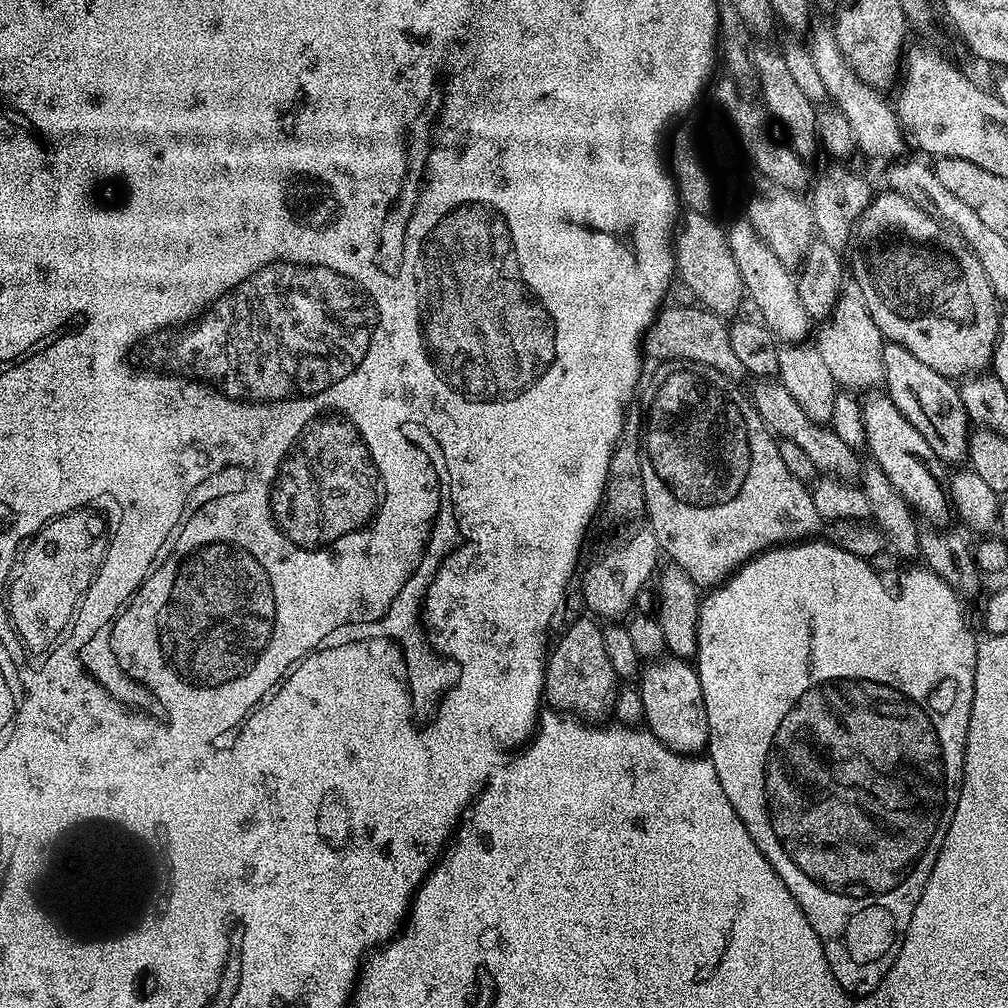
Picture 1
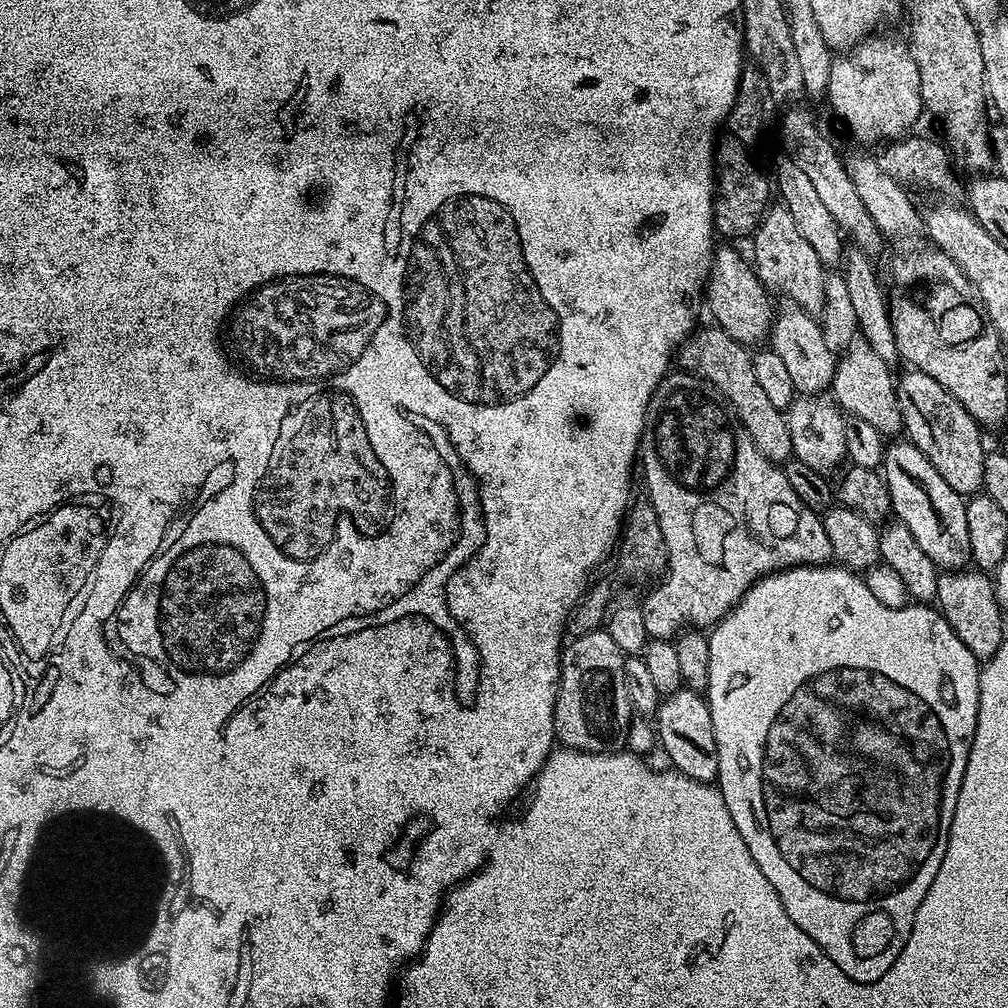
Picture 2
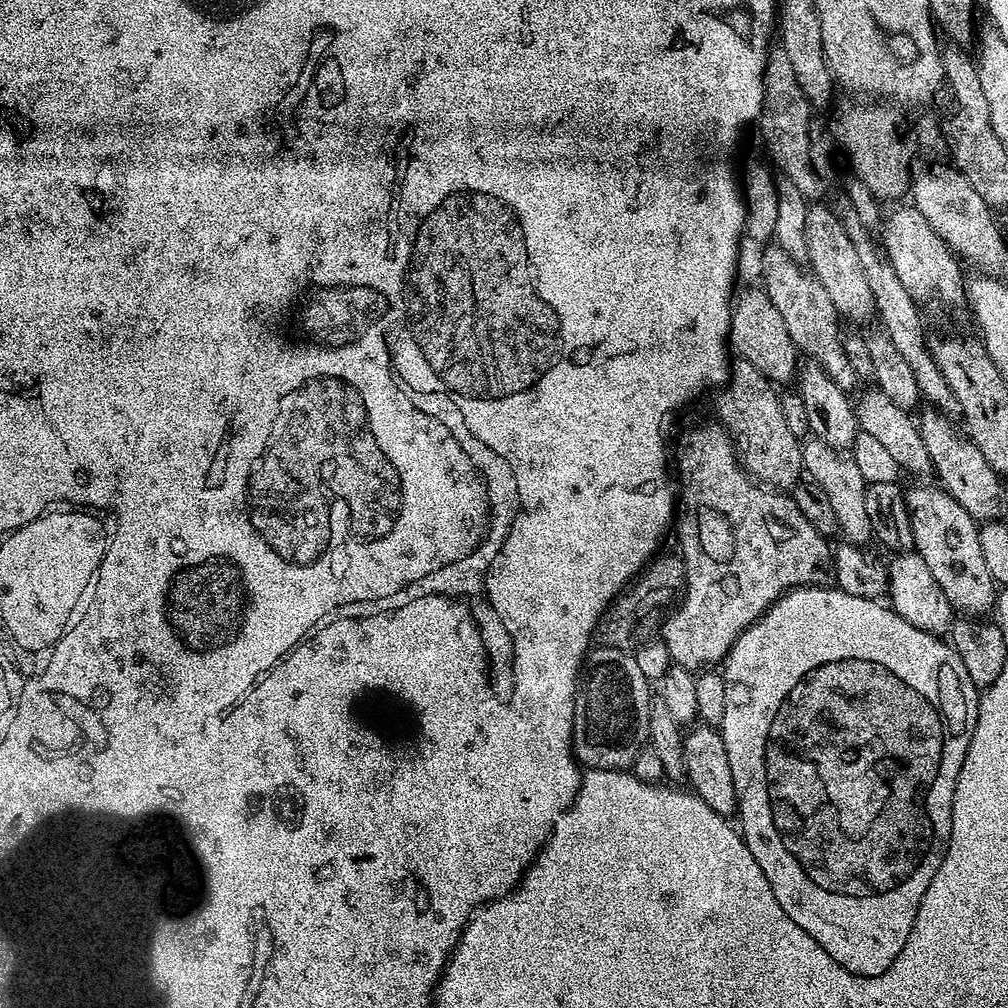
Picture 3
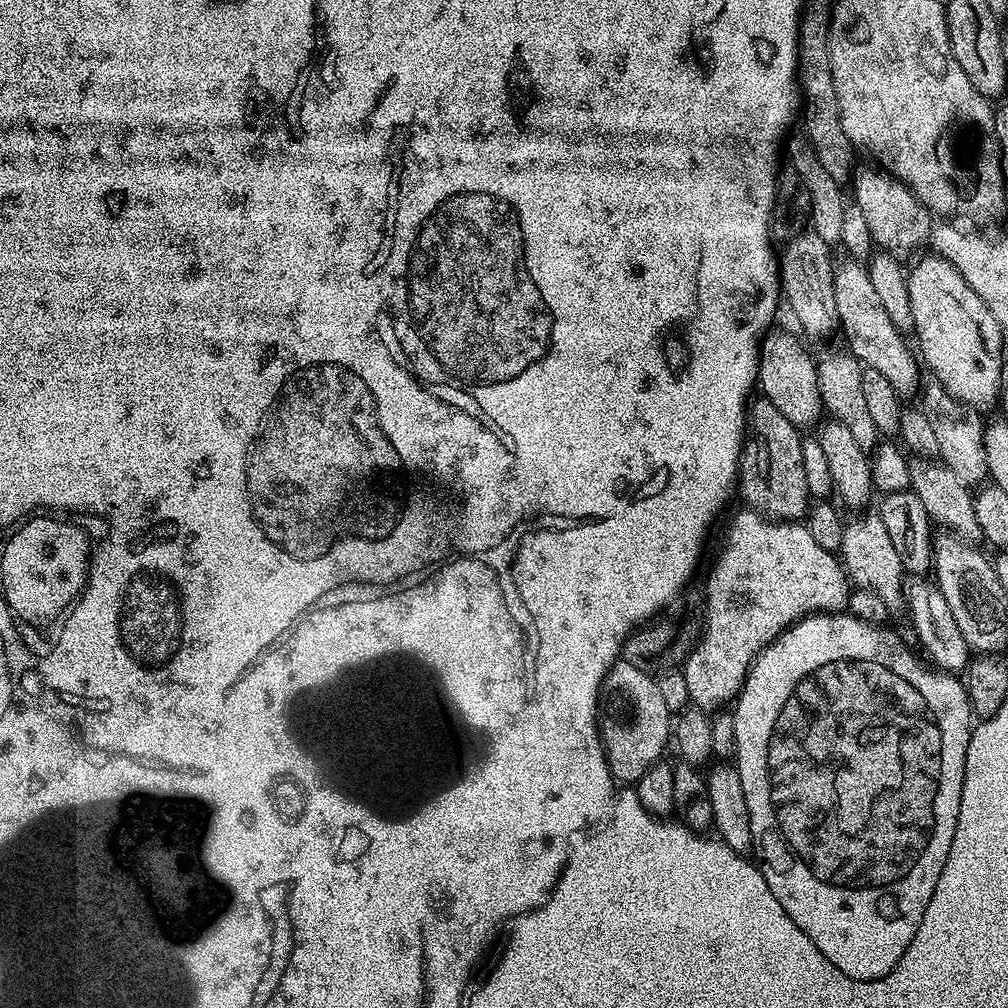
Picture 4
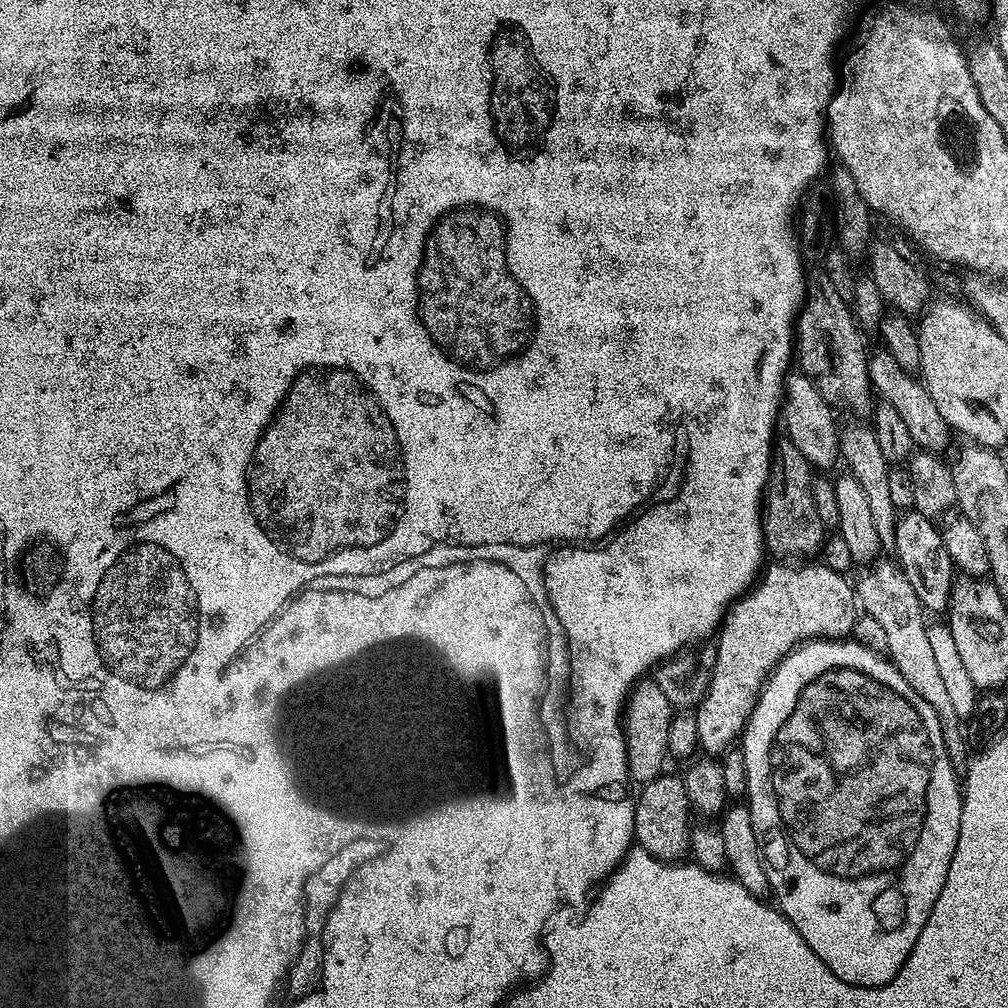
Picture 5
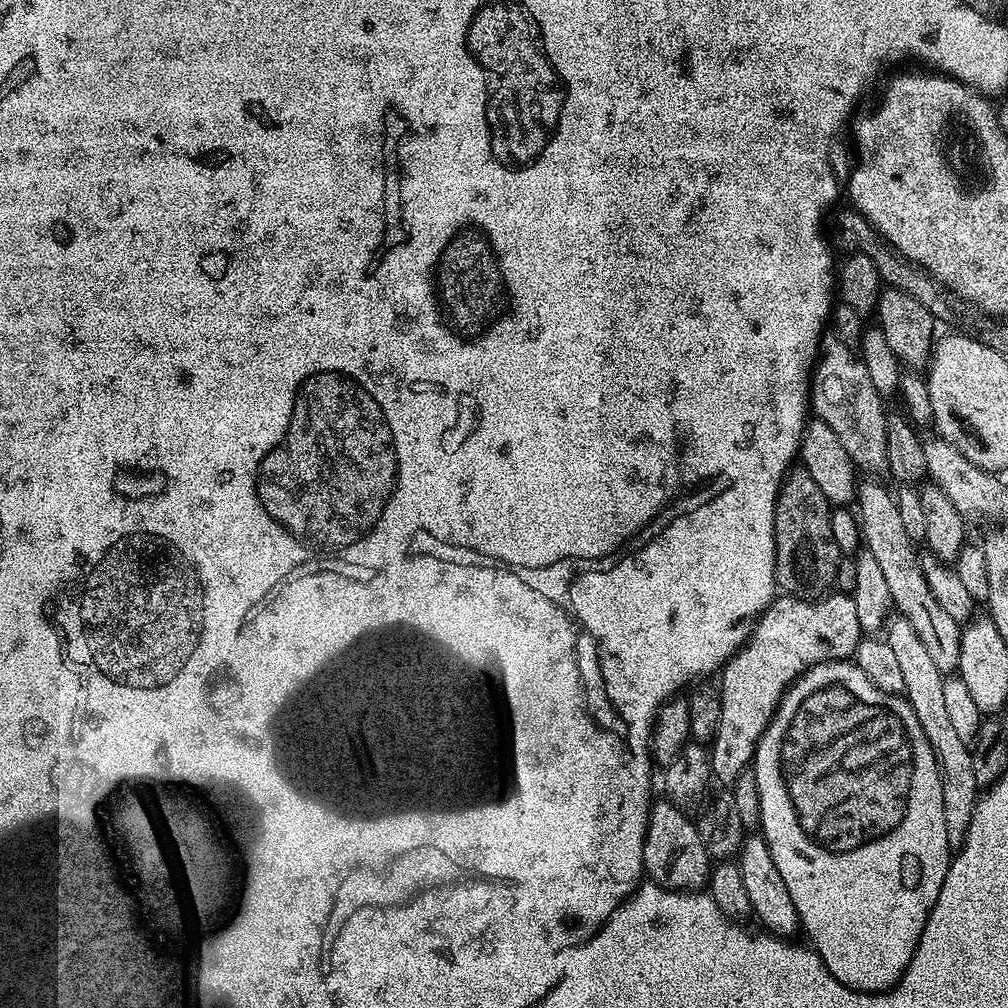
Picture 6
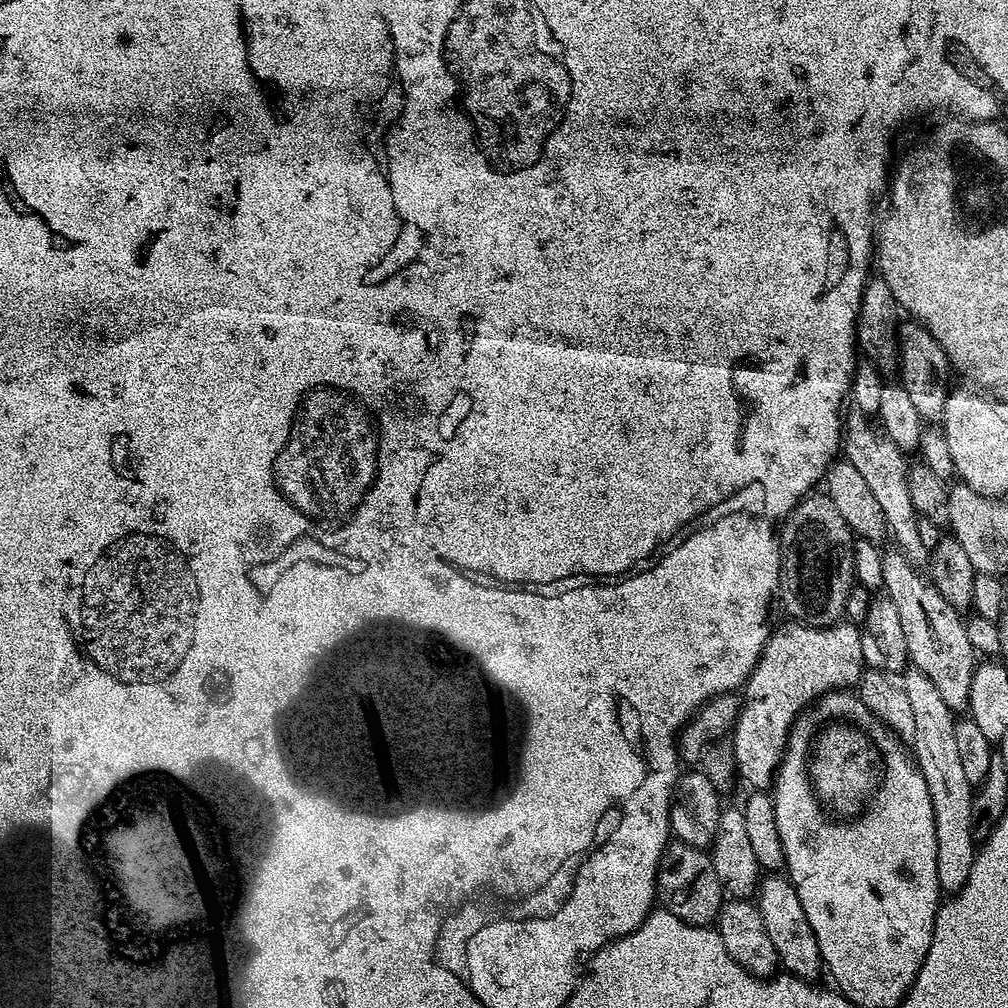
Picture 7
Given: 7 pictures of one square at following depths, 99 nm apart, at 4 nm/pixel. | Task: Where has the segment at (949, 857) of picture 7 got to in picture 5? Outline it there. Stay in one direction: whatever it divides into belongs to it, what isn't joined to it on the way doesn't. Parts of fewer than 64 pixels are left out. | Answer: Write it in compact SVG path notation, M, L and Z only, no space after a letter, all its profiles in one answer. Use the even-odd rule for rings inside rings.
M877 559L871 566L865 567L864 572L860 576L860 581L855 581L856 599L862 605L863 611L869 616L878 618L878 622L884 629L886 634L886 646L888 651L886 656L892 661L892 665L902 674L902 678L906 678L906 682L910 682L910 686L914 686L914 690L918 690L918 694L922 694L922 698L926 698L926 702L930 702L930 706L934 706L934 710L938 714L941 724L944 725L944 745L948 751L948 757L952 759L952 763L960 766L969 759L970 752L964 749L964 736L955 728L958 724L958 718L954 714L954 706L950 706L950 697L946 694L946 686L942 683L938 666L934 659L934 653L930 646L930 638L928 637L929 621L926 617L926 611L918 600L918 595L914 594L914 589L907 581L906 574L900 568L899 564L891 560Z

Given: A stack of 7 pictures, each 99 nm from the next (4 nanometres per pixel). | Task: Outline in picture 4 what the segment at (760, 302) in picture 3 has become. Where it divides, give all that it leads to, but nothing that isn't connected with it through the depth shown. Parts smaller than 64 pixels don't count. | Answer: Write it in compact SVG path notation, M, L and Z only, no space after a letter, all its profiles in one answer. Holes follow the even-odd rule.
M769 331L761 343L759 391L764 391L761 392L763 399L768 400L774 406L778 406L778 410L782 410L782 414L786 414L786 418L790 418L790 422L797 428L801 430L811 429L808 427L812 423L815 425L821 419L820 412L825 411L818 390L816 360L804 349L803 342L805 343L805 341L799 335L796 337L791 336L788 332L776 331Z

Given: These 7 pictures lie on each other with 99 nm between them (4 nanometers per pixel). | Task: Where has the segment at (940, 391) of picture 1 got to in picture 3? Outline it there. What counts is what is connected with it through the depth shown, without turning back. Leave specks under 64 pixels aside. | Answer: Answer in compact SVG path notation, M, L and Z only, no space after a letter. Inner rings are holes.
M931 406L925 409L921 416L918 416L918 427L926 444L927 453L931 456L933 471L941 480L939 483L979 523L997 519L1002 511L1001 477L971 440L962 435L958 428L957 430L954 428L949 421L951 419L945 413Z

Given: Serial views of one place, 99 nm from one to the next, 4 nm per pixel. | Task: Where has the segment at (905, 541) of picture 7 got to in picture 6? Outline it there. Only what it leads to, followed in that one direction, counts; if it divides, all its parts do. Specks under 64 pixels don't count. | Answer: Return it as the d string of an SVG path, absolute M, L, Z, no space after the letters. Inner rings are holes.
M835 334L823 337L814 371L810 376L810 408L838 434L838 442L856 463L857 469L880 474L887 469L887 428L889 413L884 413L885 397L870 380L870 370L853 349L843 345Z

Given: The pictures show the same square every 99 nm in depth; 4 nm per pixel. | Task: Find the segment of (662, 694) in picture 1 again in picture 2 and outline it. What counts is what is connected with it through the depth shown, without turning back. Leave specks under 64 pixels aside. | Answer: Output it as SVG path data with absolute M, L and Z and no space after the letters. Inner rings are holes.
M679 687L667 693L660 701L654 717L659 747L664 747L675 771L691 780L712 784L718 777L718 746L714 742L714 726L710 718L707 699L692 688Z

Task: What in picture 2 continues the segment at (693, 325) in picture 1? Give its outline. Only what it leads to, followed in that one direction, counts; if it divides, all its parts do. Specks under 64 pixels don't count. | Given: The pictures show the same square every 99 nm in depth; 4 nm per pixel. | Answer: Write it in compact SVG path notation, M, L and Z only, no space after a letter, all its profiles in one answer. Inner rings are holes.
M719 326L711 327L697 327L694 334L680 345L678 356L684 359L683 367L695 370L701 377L704 375L714 387L720 388L721 394L725 396L723 399L764 457L773 462L787 461L792 456L788 421L783 411L774 408L758 383L752 365L753 353L745 345L730 338L730 334L726 334Z

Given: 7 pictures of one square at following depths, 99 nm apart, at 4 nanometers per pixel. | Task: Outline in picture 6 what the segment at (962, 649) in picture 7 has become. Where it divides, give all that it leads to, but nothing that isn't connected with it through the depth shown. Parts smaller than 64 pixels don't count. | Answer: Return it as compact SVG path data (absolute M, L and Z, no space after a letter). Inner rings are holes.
M864 479L857 483L854 508L858 513L860 534L866 545L866 551L874 554L874 559L878 561L878 567L882 569L882 574L886 578L886 586L890 586L890 594L895 609L899 615L906 617L910 626L914 626L914 634L918 634L918 638L922 638L922 646L926 646L926 651L930 654L934 666L938 666L938 670L945 674L955 673L960 666L961 625L956 624L955 620L942 610L938 604L938 599L934 598L934 594L930 592L930 586L927 585L926 578L923 576L923 570L920 569L921 557L918 553L916 554L917 545L910 538L910 534L906 534L902 517L898 515L898 506L893 491L890 488L888 490L886 485L879 484L876 481L879 479Z

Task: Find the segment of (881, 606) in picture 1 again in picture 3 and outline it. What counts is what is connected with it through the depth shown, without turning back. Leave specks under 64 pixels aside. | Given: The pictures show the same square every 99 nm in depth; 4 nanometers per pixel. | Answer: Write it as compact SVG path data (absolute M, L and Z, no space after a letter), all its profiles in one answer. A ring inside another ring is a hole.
M801 586L791 589L776 599L760 615L760 618L736 639L734 646L722 661L722 675L726 688L726 710L722 714L722 722L718 726L718 731L726 746L726 758L730 758L730 771L734 774L736 812L738 817L740 816L738 831L743 836L750 854L754 854L754 862L758 862L758 866L762 866L762 874L766 874L766 882L770 882L770 890L774 890L774 898L778 898L778 906L782 906L782 910L786 910L790 919L798 922L798 926L802 926L802 930L806 930L806 934L810 934L810 938L814 938L814 942L818 942L818 946L822 946L822 950L826 950L826 954L830 954L830 958L834 958L834 962L838 962L838 966L842 966L856 976L882 974L891 966L894 958L898 958L898 954L902 954L902 946L906 946L906 938L910 938L910 930L914 926L914 918L918 914L922 894L926 894L934 874L938 874L938 866L942 866L942 858L948 849L956 779L962 770L962 762L966 758L970 738L974 734L974 726L978 718L978 705L980 705L978 689L974 686L974 682L970 682L970 674L966 674L966 666L962 666L962 658L956 653L956 649L952 647L951 643L945 642L941 637L931 636L929 632L918 630L918 626L910 626L910 622L906 622L906 618L899 616L887 603L880 603L884 602L867 596L846 594L841 588L835 586Z

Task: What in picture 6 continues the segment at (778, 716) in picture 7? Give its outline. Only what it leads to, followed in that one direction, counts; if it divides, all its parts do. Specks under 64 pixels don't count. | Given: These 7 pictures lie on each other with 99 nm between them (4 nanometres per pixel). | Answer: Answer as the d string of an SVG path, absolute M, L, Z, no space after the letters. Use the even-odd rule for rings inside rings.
M839 590L825 594L819 598L797 598L780 594L772 601L766 611L761 612L752 625L752 632L735 655L728 660L719 673L719 696L721 702L721 718L715 739L710 745L712 775L724 786L735 785L741 772L753 763L756 754L756 743L772 720L780 699L787 692L788 686L795 682L798 676L808 671L816 664L825 662L844 662L855 657L856 647L862 639L858 614L854 614L854 602L851 595Z

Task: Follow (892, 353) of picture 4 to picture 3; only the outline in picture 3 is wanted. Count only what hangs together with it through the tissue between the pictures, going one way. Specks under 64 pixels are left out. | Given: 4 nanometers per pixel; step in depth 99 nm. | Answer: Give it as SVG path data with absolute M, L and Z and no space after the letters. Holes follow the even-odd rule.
M824 202L808 204L806 214L806 246L810 271L816 275L818 282L830 294L830 302L834 302L837 313L845 321L873 319L876 303L870 294L870 282L866 282L866 273L862 270L862 262L858 262L858 254L854 244L846 234L839 215L824 205Z

